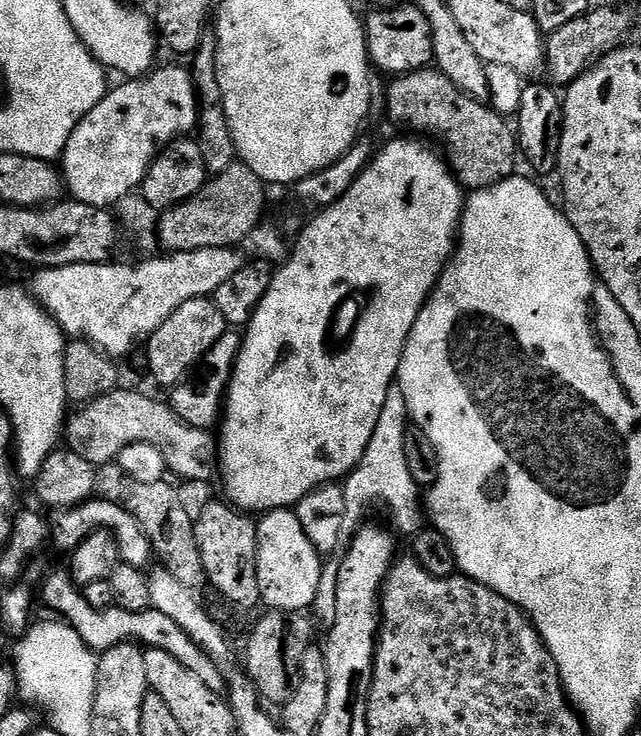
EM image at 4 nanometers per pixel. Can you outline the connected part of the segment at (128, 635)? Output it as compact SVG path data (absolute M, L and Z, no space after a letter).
M67 571L49 574L48 581L44 584L44 604L52 611L49 613L58 614L59 619L71 626L82 638L82 642L86 642L86 646L97 654L129 642L139 644L145 649L166 650L166 654L170 654L178 662L182 662L182 666L186 666L186 670L190 670L195 676L202 678L202 682L206 682L206 686L210 686L210 690L219 693L225 691L226 677L220 667L193 642L190 634L186 634L182 630L182 626L177 626L167 614L162 614L162 610L150 607L141 612L127 612L115 606L101 612L94 610L94 606L90 606L90 602L86 602L83 591L72 581L72 577Z

